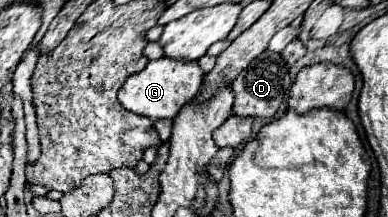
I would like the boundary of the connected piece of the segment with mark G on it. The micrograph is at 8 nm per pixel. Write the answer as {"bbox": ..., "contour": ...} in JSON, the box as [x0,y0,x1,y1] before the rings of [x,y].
{"bbox":[119,58,205,120],"contour":[[[173,58],[151,60],[145,66],[145,70],[129,76],[129,80],[121,86],[119,102],[123,104],[125,110],[139,116],[147,116],[151,120],[175,118],[187,102],[197,98],[197,94],[201,92],[203,78],[205,78],[205,72],[197,62],[181,62]]]}

